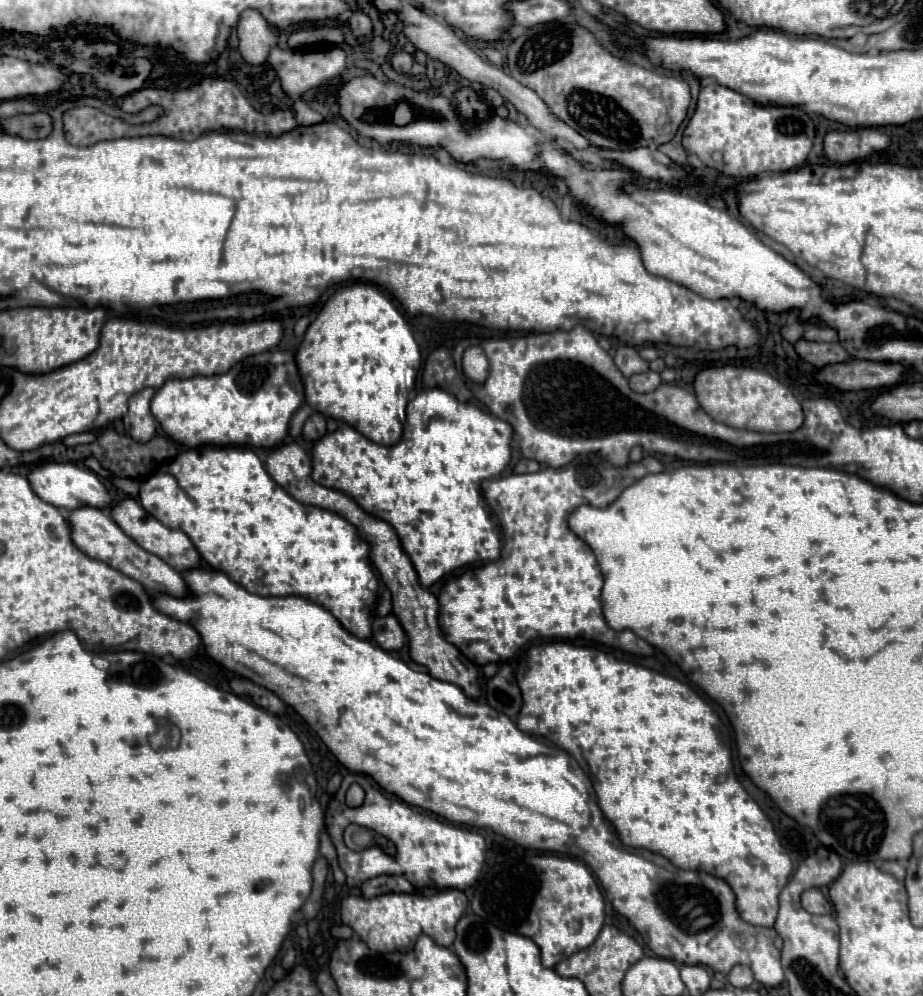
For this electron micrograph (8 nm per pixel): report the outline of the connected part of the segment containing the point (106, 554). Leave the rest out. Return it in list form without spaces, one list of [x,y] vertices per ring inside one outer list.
[[[81,506],[81,508],[75,508],[67,514],[67,522],[71,524],[71,542],[89,558],[95,558],[95,560],[101,560],[101,562],[113,566],[115,570],[123,572],[125,576],[141,582],[149,592],[163,592],[163,594],[169,594],[175,598],[183,598],[187,594],[187,588],[185,588],[181,574],[177,570],[169,568],[159,556],[143,550],[137,542],[133,542],[115,524],[115,520],[109,516],[107,510]]]

